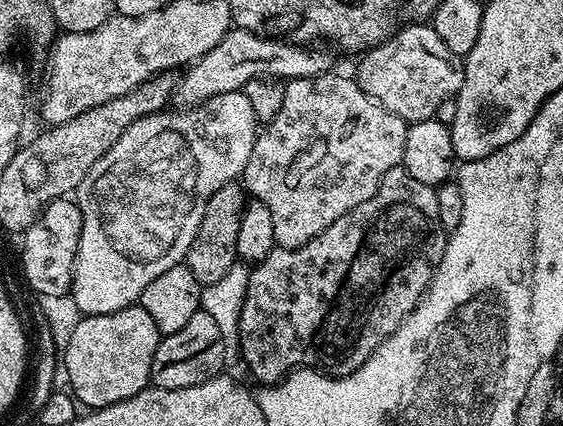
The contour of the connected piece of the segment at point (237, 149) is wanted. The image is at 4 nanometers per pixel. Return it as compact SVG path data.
M230 91L207 99L204 103L197 104L196 107L175 110L176 112L171 110L164 109L155 115L141 117L133 125L129 125L129 129L121 133L122 139L125 139L121 145L133 151L135 147L147 143L151 139L151 133L159 133L159 129L165 129L165 125L169 125L171 129L177 129L177 137L184 135L187 138L187 149L191 155L195 155L193 159L197 159L197 169L193 171L195 173L195 201L199 203L199 207L205 207L209 197L213 197L213 193L217 193L221 185L236 182L242 176L245 165L249 161L249 153L253 153L257 134L257 120L253 113L253 105L249 105L249 97L245 97L242 91Z

